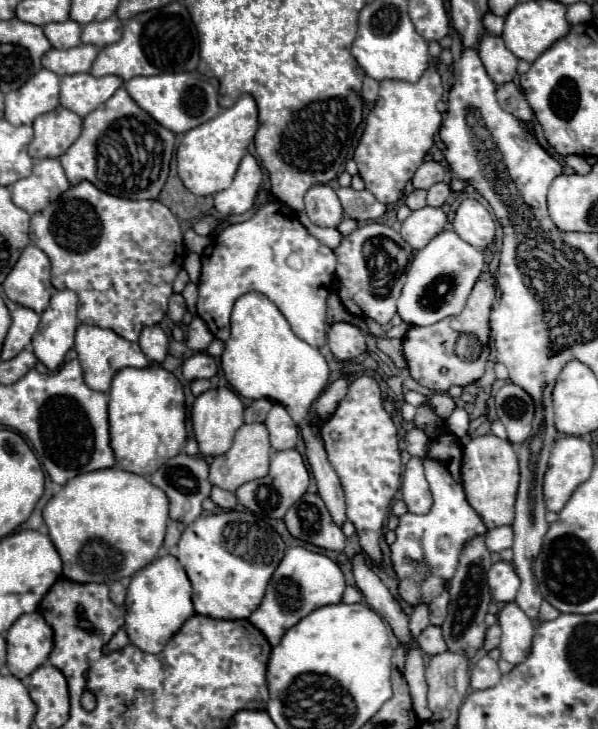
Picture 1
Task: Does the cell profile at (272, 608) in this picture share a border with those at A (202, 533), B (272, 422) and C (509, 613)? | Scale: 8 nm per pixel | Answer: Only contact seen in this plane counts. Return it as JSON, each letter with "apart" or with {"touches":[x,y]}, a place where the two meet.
{"A":{"touches":[268,582]},"B":"apart","C":"apart"}

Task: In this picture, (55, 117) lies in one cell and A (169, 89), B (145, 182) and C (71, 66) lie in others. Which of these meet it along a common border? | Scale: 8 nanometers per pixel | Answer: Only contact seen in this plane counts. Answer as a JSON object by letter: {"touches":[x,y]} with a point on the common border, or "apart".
{"A":"apart","B":{"touches":[75,139]},"C":"apart"}

